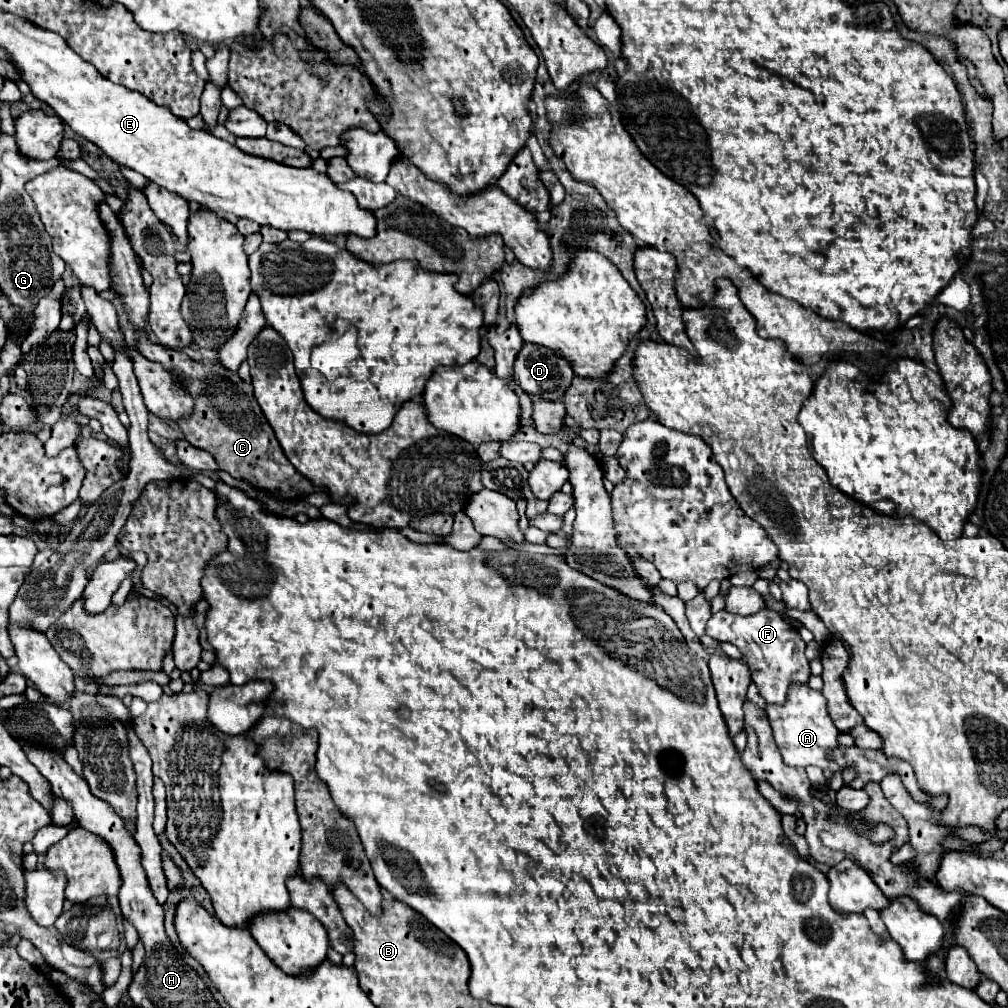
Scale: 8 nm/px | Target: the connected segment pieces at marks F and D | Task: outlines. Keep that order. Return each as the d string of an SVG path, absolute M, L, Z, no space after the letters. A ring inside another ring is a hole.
M722 609L706 623L706 635L740 649L752 671L752 681L766 703L784 703L790 683L806 683L810 677L810 665L804 655L806 643L798 635L796 627L788 625L776 611L762 609L750 617L738 617Z
M524 343L516 355L512 379L526 393L538 393L540 397L560 399L570 387L574 371L570 361L552 353L542 345Z

